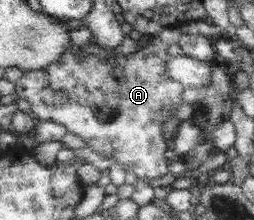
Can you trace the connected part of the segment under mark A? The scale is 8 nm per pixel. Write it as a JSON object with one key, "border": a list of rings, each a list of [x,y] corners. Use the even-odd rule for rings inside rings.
{"border":[[[154,35],[153,39],[151,39],[151,43],[149,43],[142,54],[129,54],[126,57],[121,57],[118,60],[110,60],[109,62],[100,61],[99,57],[94,55],[84,55],[83,59],[78,60],[76,57],[77,51],[68,50],[62,53],[59,60],[55,60],[54,63],[51,63],[48,67],[25,72],[23,77],[21,77],[16,84],[16,94],[30,105],[33,117],[35,117],[37,121],[52,121],[61,124],[66,128],[68,133],[73,133],[81,137],[84,141],[87,141],[89,147],[95,149],[97,153],[107,155],[107,157],[109,157],[109,155],[117,155],[117,157],[113,157],[113,159],[117,159],[117,161],[123,165],[125,171],[135,173],[138,178],[144,180],[157,179],[157,177],[163,177],[163,175],[168,173],[167,158],[165,158],[165,152],[168,151],[168,149],[167,141],[162,133],[163,125],[173,117],[173,113],[177,111],[177,107],[182,104],[181,93],[184,93],[186,90],[183,85],[172,81],[168,75],[166,68],[172,59],[171,55],[169,55],[169,48],[169,45],[166,45],[157,35]]]}

